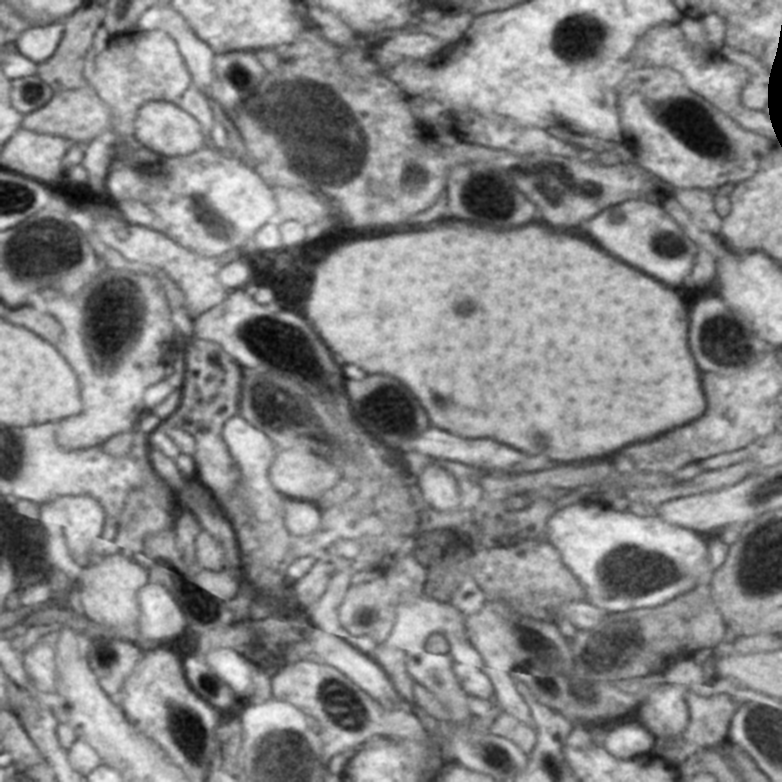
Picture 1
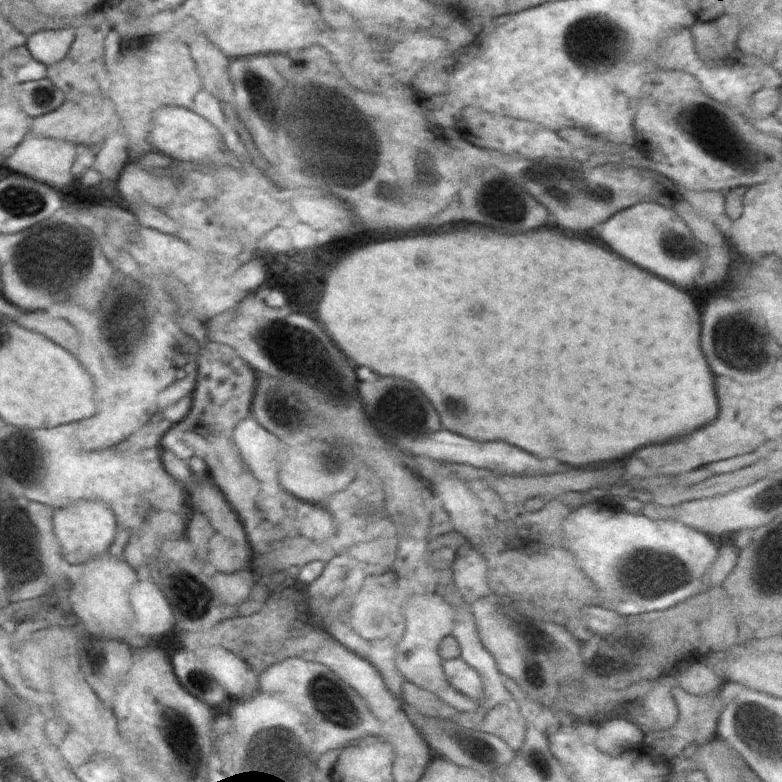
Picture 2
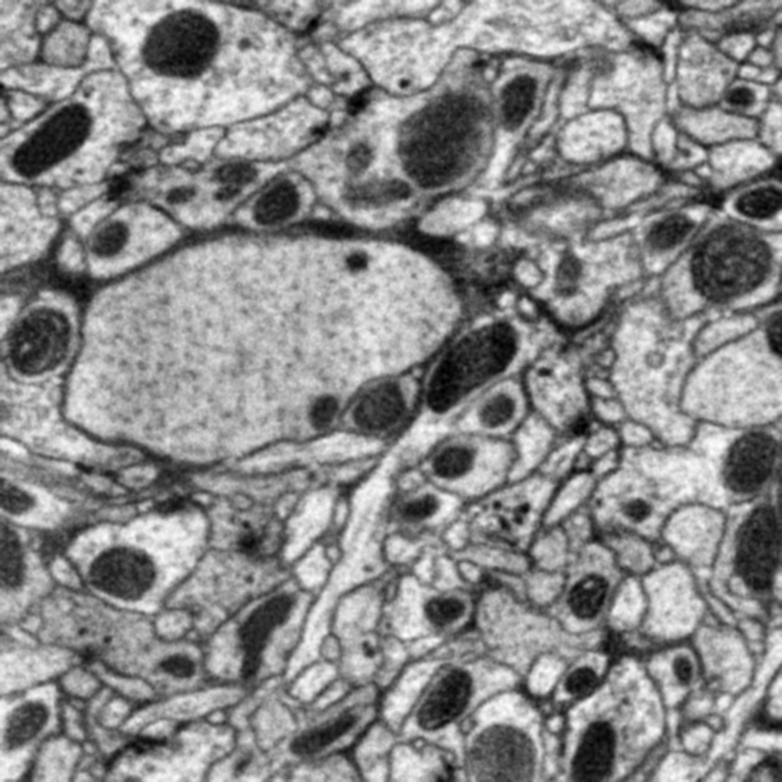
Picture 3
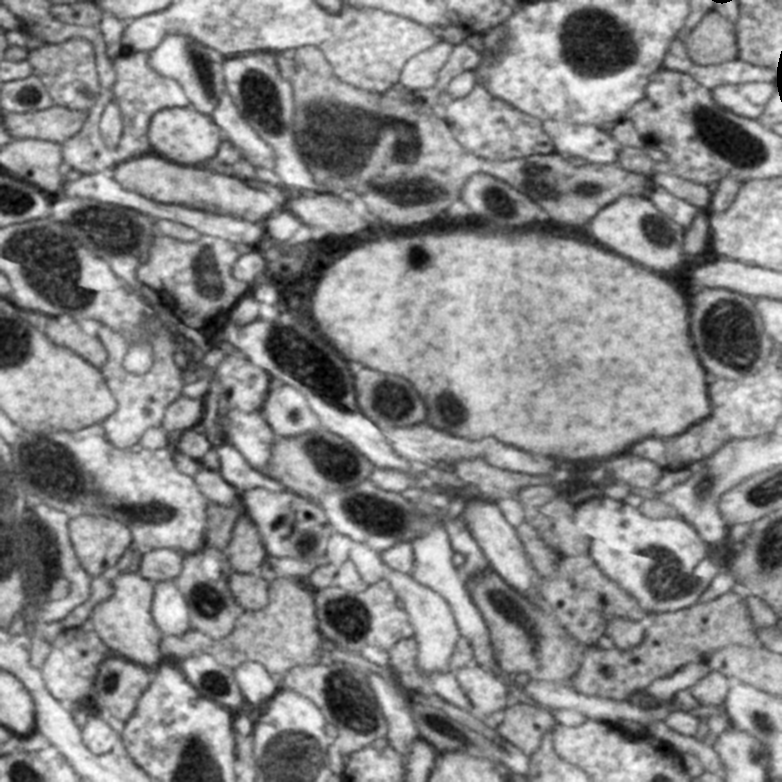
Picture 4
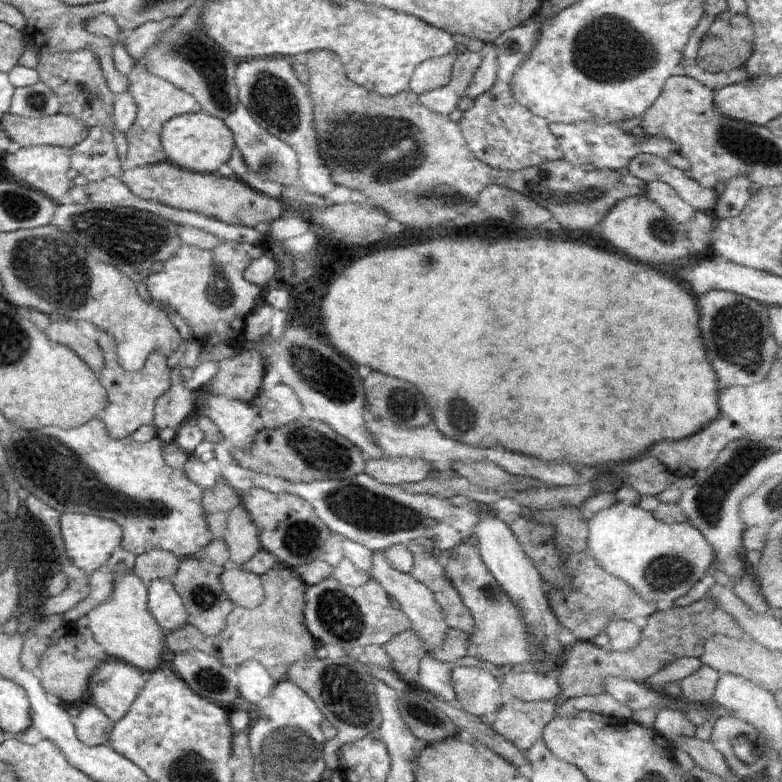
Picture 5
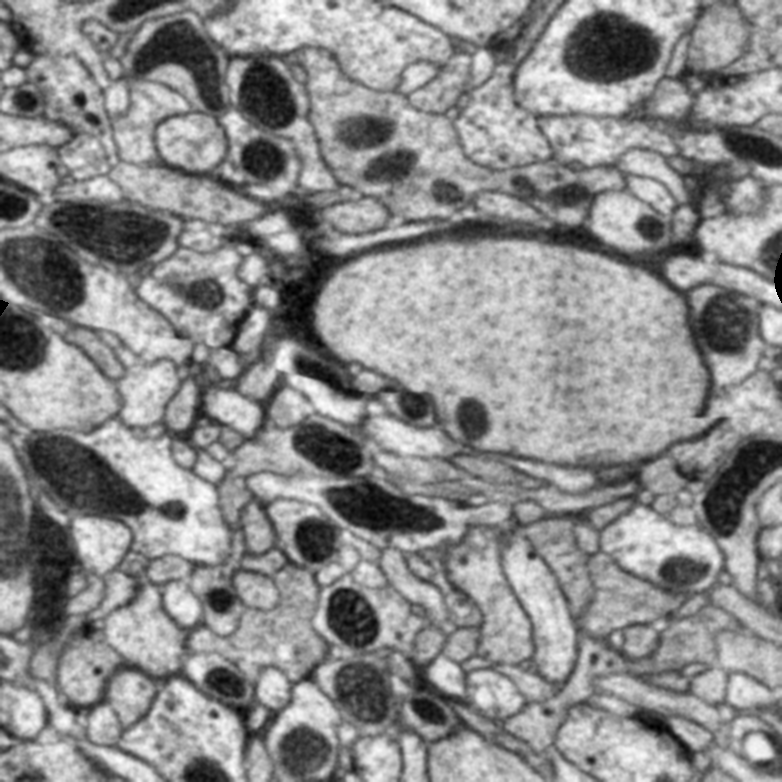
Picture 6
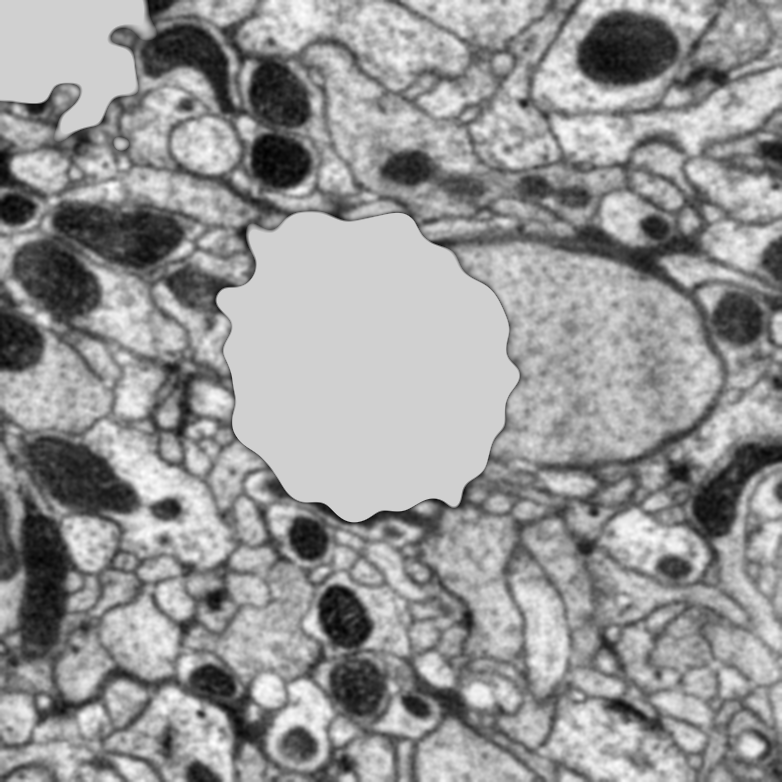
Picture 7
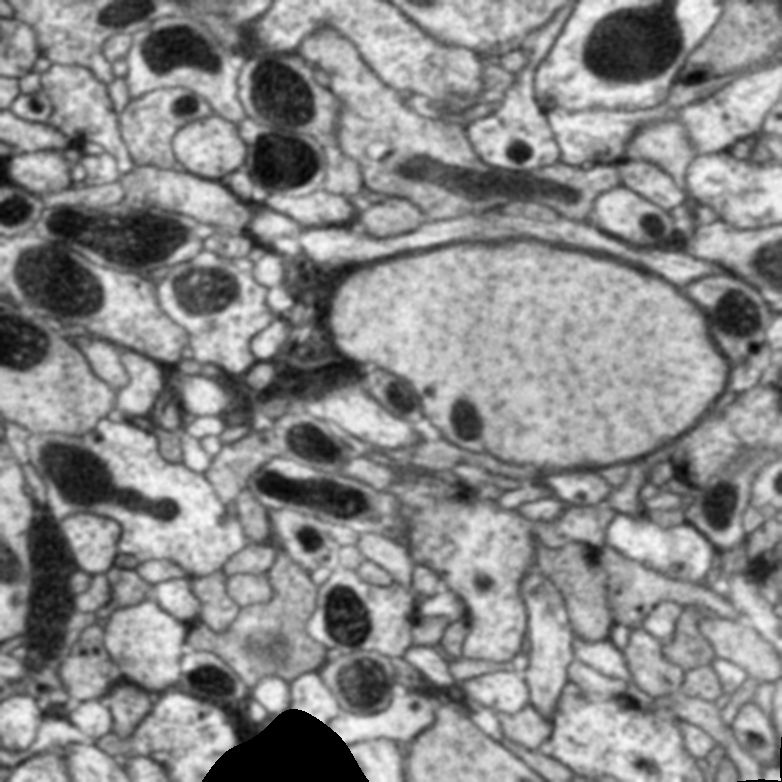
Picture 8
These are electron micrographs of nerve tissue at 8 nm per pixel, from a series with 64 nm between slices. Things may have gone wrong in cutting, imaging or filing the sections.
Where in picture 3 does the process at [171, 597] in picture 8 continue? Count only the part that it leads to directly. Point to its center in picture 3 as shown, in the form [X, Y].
[628, 606]

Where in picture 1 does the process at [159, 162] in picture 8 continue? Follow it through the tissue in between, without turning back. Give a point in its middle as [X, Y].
[139, 65]

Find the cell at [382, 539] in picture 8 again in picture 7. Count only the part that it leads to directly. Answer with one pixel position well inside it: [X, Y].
[391, 562]

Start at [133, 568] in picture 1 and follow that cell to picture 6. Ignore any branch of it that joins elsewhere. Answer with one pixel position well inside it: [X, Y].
[142, 633]

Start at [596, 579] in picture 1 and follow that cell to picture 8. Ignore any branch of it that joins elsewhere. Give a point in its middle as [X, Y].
[681, 553]

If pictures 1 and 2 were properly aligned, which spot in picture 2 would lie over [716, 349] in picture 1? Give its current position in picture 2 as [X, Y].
[728, 352]

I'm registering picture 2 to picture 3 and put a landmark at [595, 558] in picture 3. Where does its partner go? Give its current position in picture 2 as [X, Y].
[186, 558]

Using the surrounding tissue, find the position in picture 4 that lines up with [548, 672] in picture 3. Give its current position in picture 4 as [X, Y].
[242, 676]

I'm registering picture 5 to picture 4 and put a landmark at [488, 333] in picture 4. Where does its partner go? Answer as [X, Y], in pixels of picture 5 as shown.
[497, 337]

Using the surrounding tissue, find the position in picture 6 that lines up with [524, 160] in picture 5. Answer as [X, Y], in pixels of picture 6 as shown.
[513, 158]

